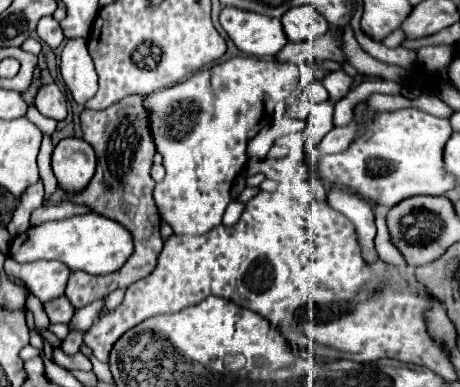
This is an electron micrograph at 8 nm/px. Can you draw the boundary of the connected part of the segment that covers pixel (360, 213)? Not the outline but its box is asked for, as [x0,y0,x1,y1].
[328,189,378,265]

